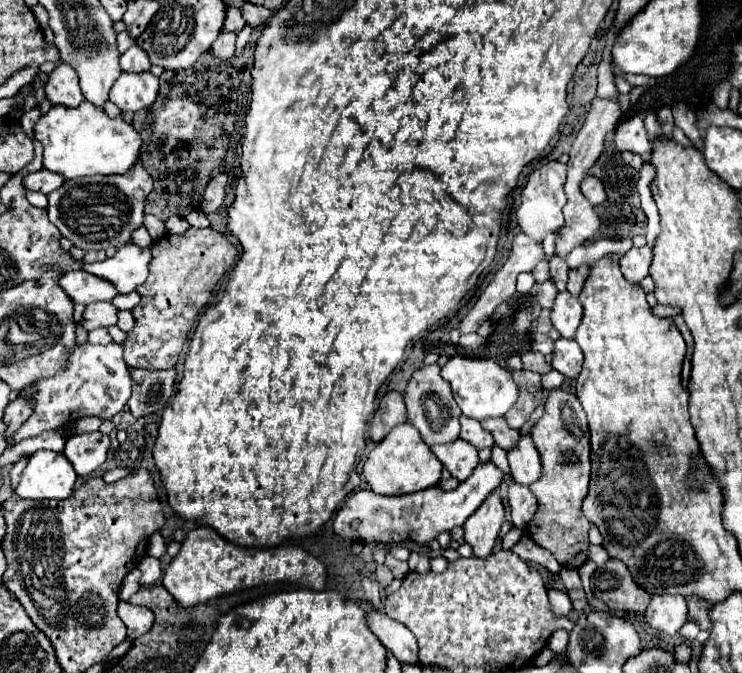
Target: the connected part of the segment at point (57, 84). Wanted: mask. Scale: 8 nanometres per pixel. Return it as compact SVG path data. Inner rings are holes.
M56 65L46 83L46 97L52 101L52 105L64 107L78 107L84 101L84 95L78 85L78 75L70 65Z

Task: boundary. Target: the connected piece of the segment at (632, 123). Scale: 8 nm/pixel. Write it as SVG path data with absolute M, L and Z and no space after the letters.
M640 115L630 117L616 127L614 143L616 143L618 151L632 151L632 153L642 155L644 159L648 159L650 151L652 151L652 141L646 135Z

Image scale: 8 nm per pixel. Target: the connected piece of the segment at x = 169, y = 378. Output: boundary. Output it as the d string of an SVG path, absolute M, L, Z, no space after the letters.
M130 369L132 397L128 409L134 417L162 411L174 395L176 369Z

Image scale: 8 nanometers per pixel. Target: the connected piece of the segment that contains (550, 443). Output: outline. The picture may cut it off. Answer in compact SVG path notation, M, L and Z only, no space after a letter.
M564 389L550 391L550 397L546 399L546 405L544 405L544 415L532 427L530 435L534 439L538 453L540 453L542 475L534 483L530 483L530 491L538 499L538 511L534 515L534 519L530 523L526 523L528 535L536 545L548 549L562 567L578 569L588 561L588 545L590 545L588 531L592 527L592 523L580 511L582 501L588 495L588 483L590 483L590 431L588 431L588 421L582 411L582 405L578 403L578 397Z

